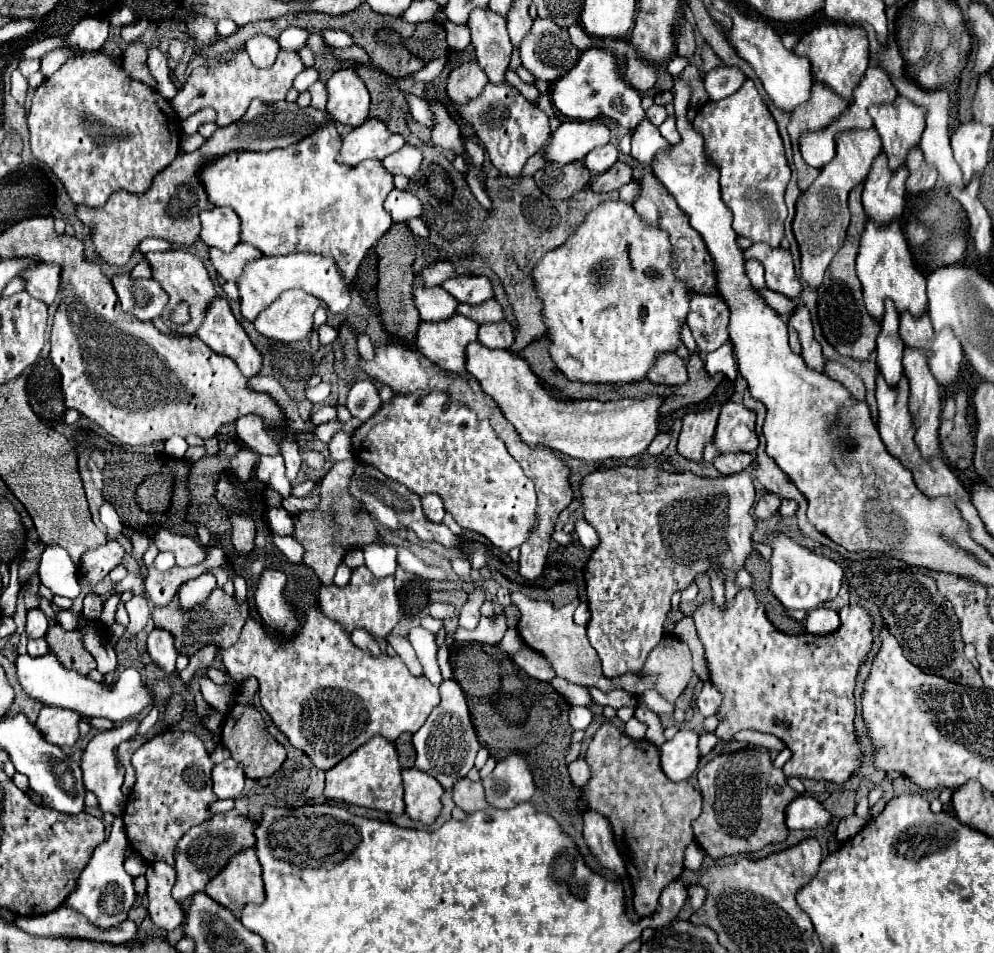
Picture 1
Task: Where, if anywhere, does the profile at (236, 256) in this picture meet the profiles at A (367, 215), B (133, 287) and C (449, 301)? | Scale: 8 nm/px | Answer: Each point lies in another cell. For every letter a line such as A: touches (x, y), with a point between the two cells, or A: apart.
A: touches (253, 247)
B: apart
C: apart

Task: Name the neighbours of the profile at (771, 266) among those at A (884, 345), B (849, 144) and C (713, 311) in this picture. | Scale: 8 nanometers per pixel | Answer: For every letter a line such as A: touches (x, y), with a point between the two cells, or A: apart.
A: apart
B: touches (800, 281)
C: apart

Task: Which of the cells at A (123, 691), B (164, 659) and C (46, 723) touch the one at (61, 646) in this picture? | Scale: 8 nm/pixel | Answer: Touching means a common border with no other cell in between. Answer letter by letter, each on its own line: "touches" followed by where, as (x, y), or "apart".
A: touches (65, 666)
B: apart
C: apart

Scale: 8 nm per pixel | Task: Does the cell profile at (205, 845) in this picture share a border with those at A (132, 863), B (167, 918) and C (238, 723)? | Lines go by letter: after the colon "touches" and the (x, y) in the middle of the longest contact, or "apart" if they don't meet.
A: apart
B: touches (172, 886)
C: apart

